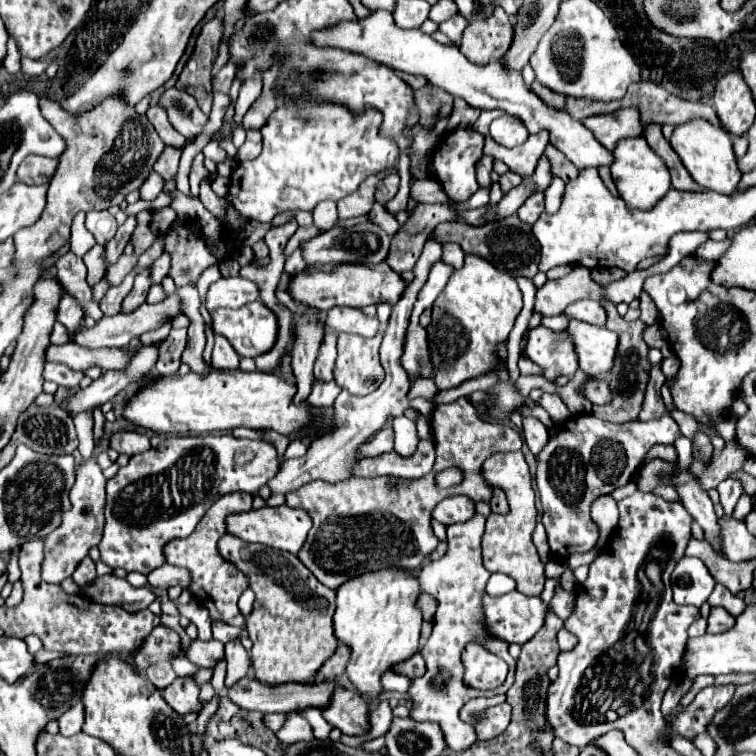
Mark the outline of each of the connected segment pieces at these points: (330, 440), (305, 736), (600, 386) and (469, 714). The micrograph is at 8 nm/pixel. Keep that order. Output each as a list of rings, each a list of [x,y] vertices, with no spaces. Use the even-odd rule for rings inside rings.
[[[427,241],[425,243],[425,249],[423,249],[419,261],[413,267],[415,279],[407,285],[401,301],[393,307],[393,313],[391,313],[391,319],[389,319],[389,325],[387,325],[387,331],[385,331],[385,337],[383,337],[383,343],[381,343],[381,363],[387,371],[385,381],[379,385],[377,391],[369,393],[367,397],[351,397],[351,394],[343,389],[339,393],[339,397],[335,399],[335,431],[325,435],[325,437],[319,437],[317,441],[313,441],[313,445],[309,447],[309,451],[303,457],[283,461],[281,471],[267,483],[271,493],[289,493],[289,491],[299,489],[301,483],[309,483],[309,481],[315,481],[315,479],[323,479],[323,481],[331,481],[331,483],[335,483],[339,479],[349,479],[351,477],[351,465],[355,463],[353,451],[361,443],[365,443],[371,435],[375,435],[385,425],[389,415],[394,418],[399,417],[404,415],[407,407],[412,407],[418,409],[423,416],[431,420],[434,411],[431,402],[422,397],[413,400],[407,397],[407,393],[411,389],[411,381],[405,375],[405,369],[401,367],[399,359],[403,355],[405,331],[409,327],[409,317],[411,317],[411,311],[413,311],[413,303],[417,299],[417,291],[423,287],[425,277],[429,273],[429,267],[437,259],[441,259],[441,251],[443,251],[443,243],[439,243],[439,241]]]
[[[289,711],[285,725],[275,735],[281,743],[291,745],[291,743],[297,743],[297,741],[311,741],[313,729],[311,729],[309,721],[301,715],[301,711]]]
[[[591,377],[591,381],[585,385],[585,395],[591,403],[595,405],[605,405],[611,399],[611,391],[609,391],[609,383],[607,381],[597,381]]]
[[[493,695],[493,697],[477,697],[477,699],[471,699],[471,701],[465,703],[465,707],[461,709],[461,719],[467,721],[467,723],[473,723],[481,711],[485,711],[487,707],[499,705],[499,703],[503,703],[503,701],[505,701],[505,695]]]

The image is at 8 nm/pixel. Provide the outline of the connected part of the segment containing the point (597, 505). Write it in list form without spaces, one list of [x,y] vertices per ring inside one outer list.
[[[610,494],[602,495],[593,503],[591,517],[593,517],[593,521],[599,525],[599,529],[601,529],[597,547],[605,547],[605,543],[607,543],[609,537],[611,537],[611,531],[615,529],[615,525],[618,525],[619,510],[617,502]]]

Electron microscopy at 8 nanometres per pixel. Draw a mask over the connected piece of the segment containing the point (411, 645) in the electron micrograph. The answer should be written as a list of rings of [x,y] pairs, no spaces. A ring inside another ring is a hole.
[[[399,567],[357,575],[337,589],[333,625],[337,639],[351,647],[347,677],[371,705],[377,703],[375,697],[383,691],[379,681],[381,673],[419,651],[419,631],[423,623],[421,609],[417,607],[419,595],[421,585],[413,571]]]

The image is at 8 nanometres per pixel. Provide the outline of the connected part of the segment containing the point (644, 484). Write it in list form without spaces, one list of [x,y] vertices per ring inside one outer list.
[[[653,459],[653,461],[647,461],[645,465],[643,465],[643,469],[641,469],[641,473],[639,473],[639,483],[637,483],[637,487],[641,489],[641,491],[653,491],[657,485],[667,485],[665,483],[665,479],[661,481],[661,479],[657,479],[657,471],[673,471],[673,463],[669,463],[669,461],[661,461],[661,459]]]

